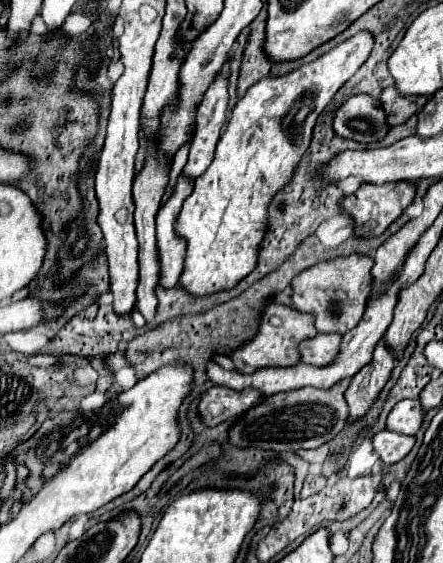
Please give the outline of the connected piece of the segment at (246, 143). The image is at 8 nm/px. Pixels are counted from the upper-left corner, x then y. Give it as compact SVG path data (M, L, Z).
M361 32L349 38L347 42L339 44L319 60L305 64L287 76L265 78L257 82L257 86L251 86L247 94L237 102L231 120L217 144L211 166L205 170L201 178L197 178L191 196L183 202L183 208L177 214L175 234L187 242L185 264L177 284L181 290L193 296L207 296L221 290L231 290L255 270L257 254L265 238L265 232L269 228L269 204L273 196L291 182L297 164L309 150L311 134L319 114L333 100L335 92L369 58L371 48L373 48L373 36Z

